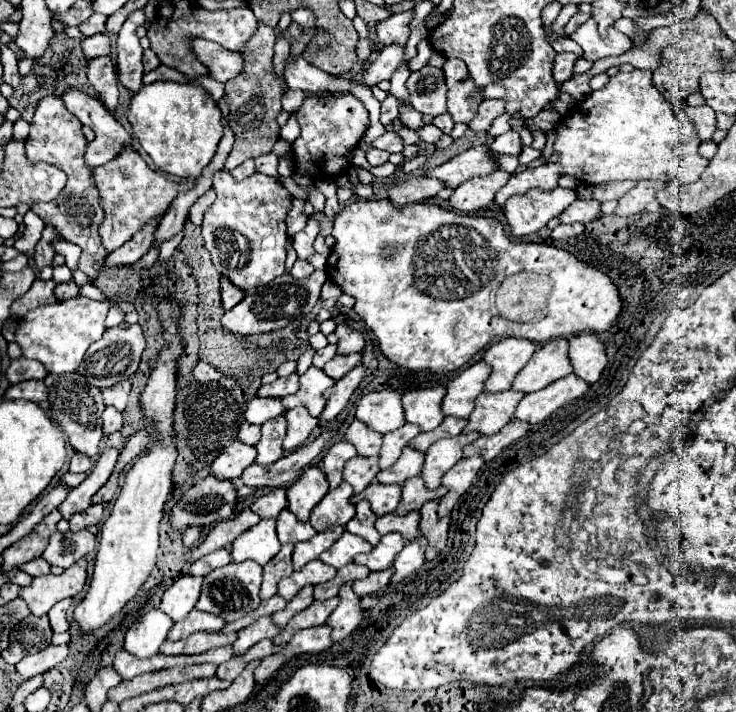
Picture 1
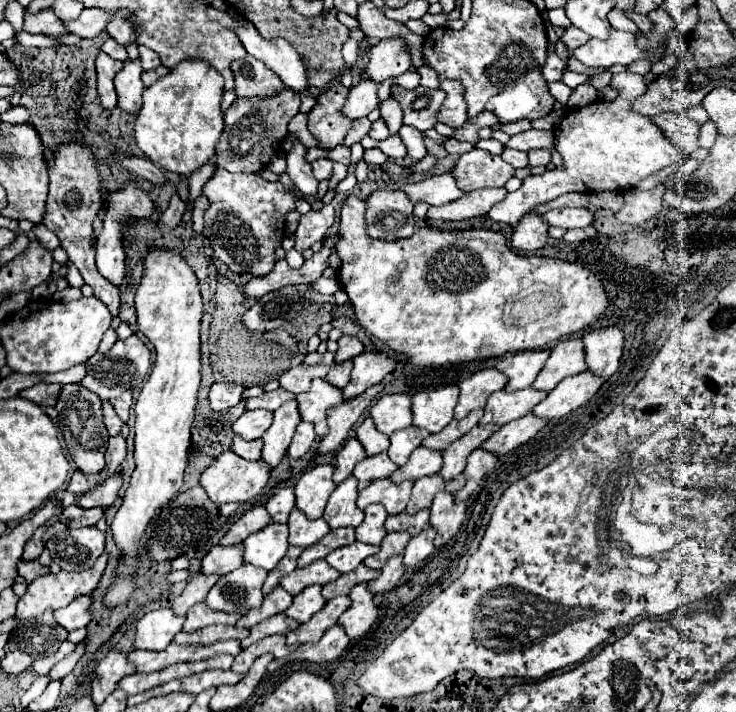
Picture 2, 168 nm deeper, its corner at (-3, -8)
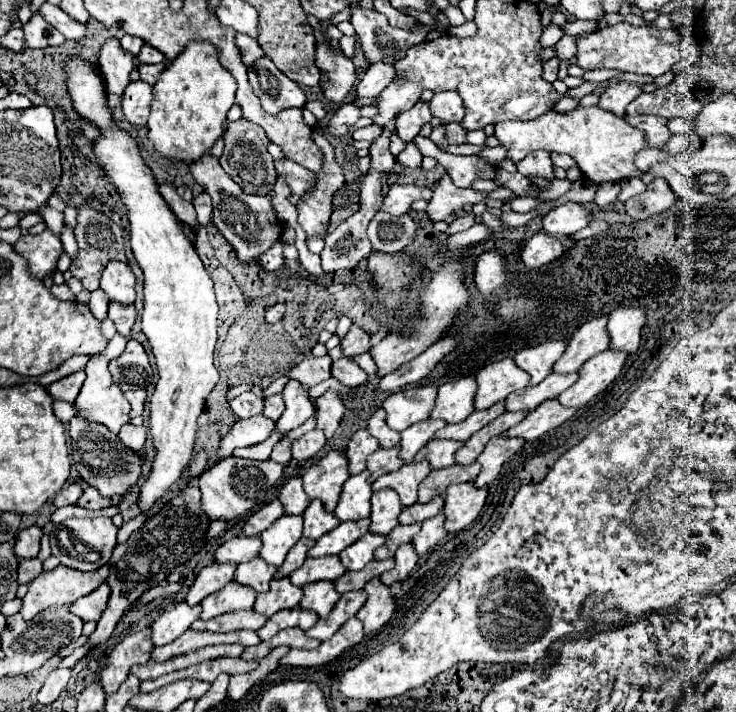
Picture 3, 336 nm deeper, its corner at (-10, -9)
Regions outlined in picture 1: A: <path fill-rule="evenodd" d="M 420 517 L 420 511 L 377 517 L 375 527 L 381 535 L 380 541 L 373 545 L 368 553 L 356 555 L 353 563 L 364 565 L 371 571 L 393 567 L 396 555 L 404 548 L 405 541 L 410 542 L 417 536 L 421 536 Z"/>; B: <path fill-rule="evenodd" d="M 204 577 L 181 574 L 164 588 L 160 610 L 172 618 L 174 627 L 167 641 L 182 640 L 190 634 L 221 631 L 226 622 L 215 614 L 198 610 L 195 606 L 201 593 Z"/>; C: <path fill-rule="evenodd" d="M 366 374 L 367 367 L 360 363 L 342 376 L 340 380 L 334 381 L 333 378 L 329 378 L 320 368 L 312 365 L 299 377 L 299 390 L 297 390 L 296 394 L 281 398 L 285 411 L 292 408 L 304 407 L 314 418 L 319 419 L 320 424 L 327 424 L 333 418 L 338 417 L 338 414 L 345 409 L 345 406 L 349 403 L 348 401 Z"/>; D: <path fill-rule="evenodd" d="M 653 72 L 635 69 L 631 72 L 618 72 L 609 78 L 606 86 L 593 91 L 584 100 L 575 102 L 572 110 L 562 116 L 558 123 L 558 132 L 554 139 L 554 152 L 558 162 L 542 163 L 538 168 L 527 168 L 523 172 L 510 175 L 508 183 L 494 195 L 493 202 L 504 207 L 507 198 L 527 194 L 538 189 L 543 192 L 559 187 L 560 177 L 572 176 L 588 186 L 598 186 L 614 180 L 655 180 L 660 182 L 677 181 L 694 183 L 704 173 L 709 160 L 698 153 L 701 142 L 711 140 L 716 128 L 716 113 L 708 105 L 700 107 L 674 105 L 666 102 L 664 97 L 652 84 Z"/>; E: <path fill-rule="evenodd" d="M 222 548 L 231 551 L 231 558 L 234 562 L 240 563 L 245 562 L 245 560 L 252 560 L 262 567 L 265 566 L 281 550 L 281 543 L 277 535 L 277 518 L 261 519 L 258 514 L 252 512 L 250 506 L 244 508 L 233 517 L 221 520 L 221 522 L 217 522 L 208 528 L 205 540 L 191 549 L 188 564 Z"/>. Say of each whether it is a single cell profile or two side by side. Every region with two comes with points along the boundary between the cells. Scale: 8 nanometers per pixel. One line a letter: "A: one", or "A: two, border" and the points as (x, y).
A: two, border (381, 535), (396, 531), (403, 537), (404, 541)
B: two, border (194, 606), (181, 620), (174, 622)
C: two, border (335, 381), (325, 393), (326, 402), (318, 416), (319, 418)
D: two, border (681, 105), (680, 111), (693, 125), (697, 137), (701, 141)
E: two, border (260, 518), (231, 544), (230, 549)

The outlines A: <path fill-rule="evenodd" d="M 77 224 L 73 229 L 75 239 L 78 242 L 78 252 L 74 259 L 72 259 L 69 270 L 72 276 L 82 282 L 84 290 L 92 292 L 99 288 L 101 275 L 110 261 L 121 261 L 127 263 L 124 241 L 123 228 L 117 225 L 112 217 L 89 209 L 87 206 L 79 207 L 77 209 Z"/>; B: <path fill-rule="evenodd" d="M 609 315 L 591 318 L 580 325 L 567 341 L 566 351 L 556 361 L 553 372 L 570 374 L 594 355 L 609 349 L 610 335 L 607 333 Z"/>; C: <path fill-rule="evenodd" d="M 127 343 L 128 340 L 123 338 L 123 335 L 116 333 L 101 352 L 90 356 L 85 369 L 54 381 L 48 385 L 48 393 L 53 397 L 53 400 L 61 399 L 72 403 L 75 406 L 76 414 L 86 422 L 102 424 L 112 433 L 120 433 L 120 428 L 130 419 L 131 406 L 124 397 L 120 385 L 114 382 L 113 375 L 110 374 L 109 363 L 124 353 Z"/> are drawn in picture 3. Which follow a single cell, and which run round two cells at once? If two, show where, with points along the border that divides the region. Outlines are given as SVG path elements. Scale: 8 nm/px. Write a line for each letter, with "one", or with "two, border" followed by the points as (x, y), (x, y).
A: one
B: one
C: two, border (82, 370), (85, 372), (85, 378), (73, 404)

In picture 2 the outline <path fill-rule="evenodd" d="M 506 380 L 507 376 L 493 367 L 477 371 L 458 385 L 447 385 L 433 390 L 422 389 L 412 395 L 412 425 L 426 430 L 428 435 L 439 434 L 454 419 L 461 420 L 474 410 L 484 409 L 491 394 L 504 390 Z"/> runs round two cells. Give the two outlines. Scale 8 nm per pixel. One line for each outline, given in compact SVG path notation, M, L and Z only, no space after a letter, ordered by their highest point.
M487 368L464 378L458 383L459 397L454 410L454 419L461 420L474 410L484 409L489 396L504 390L507 376L497 369Z
M455 385L442 386L436 389L416 392L412 395L412 425L426 430L428 435L439 434L441 430L454 420L454 410L459 397L459 387Z

